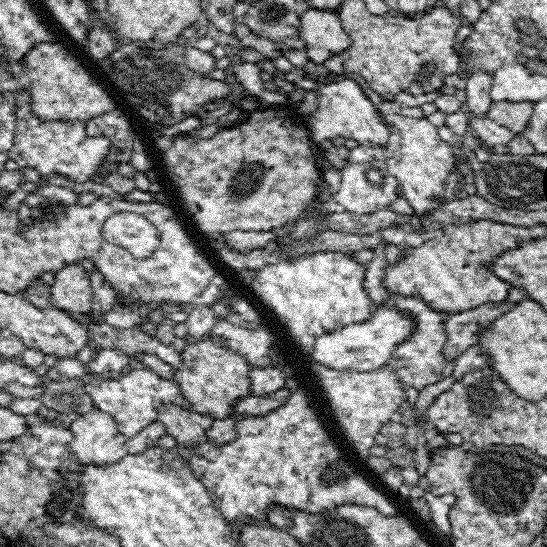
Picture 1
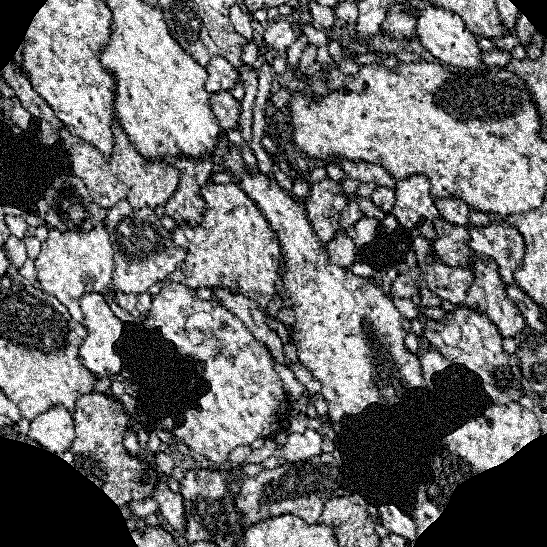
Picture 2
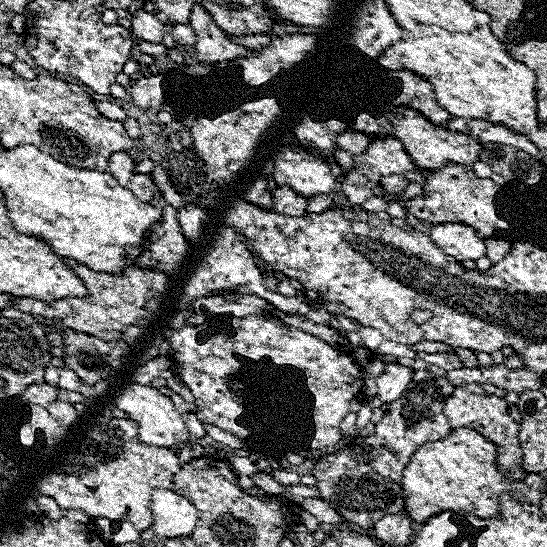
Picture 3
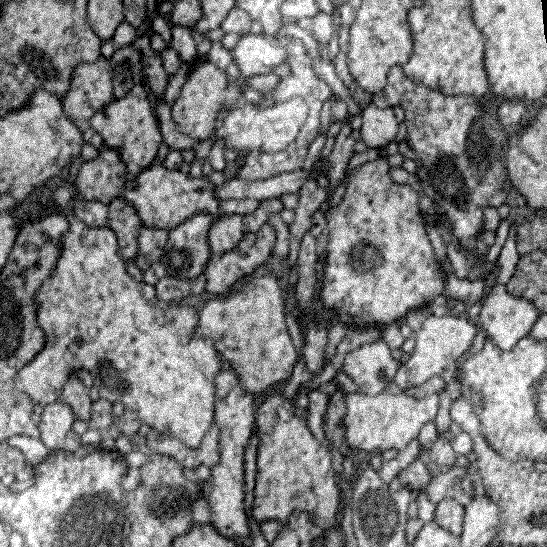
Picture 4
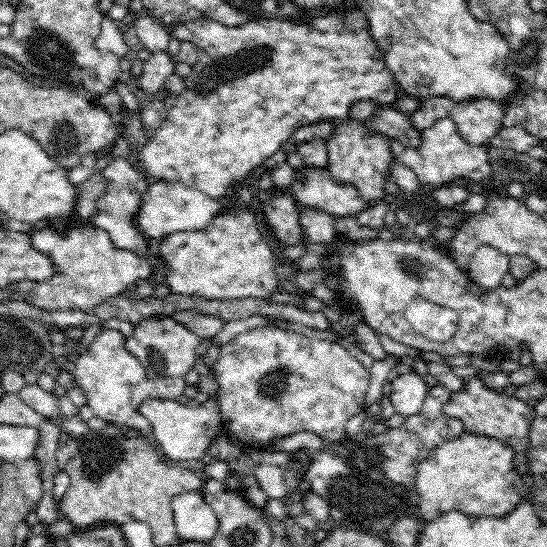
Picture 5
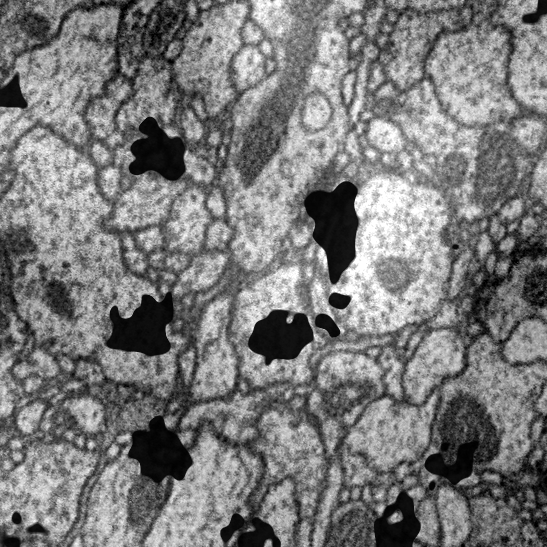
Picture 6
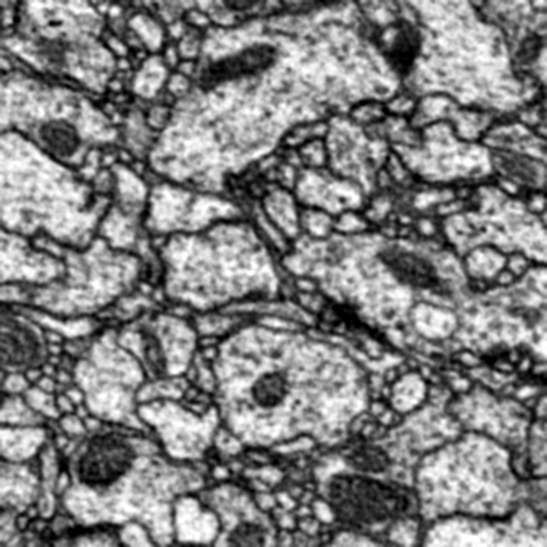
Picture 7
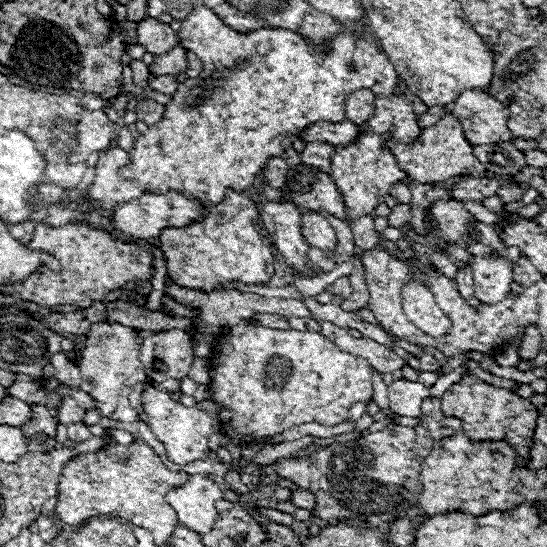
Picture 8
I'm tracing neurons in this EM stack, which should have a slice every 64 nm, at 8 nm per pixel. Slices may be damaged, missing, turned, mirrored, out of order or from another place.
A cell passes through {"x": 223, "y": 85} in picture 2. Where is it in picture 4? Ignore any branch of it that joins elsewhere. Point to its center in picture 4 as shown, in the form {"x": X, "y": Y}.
{"x": 202, "y": 511}

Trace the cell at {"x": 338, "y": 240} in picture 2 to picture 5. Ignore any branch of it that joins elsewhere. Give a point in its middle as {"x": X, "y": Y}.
{"x": 317, "y": 226}

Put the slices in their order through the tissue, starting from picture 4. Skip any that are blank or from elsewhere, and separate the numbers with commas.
4, 8, 1, 5, 7, 6, 3, 2

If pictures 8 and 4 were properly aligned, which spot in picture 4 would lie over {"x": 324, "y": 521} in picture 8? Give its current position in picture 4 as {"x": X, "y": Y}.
{"x": 511, "y": 188}

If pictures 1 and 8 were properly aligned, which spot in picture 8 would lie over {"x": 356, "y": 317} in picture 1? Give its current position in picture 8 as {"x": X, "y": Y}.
{"x": 172, "y": 236}

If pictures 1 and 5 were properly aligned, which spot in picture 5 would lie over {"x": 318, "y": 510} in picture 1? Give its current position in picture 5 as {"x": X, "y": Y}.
{"x": 269, "y": 24}

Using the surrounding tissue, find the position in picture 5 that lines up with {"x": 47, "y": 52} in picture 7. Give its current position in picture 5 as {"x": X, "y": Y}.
{"x": 47, "y": 52}

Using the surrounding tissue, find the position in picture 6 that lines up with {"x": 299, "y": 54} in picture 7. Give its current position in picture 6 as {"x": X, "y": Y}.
{"x": 53, "y": 257}

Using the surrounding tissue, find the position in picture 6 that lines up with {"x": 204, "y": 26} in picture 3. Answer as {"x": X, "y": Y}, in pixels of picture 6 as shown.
{"x": 20, "y": 370}

